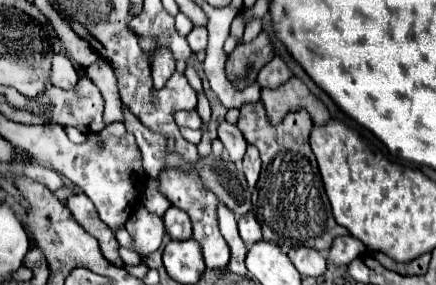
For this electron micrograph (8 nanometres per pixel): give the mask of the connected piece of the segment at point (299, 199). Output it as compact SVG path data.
M246 104L240 108L238 128L248 144L256 144L262 156L262 172L258 180L258 202L254 214L262 226L264 240L290 248L314 248L326 252L336 236L348 234L346 228L336 224L330 212L330 204L320 180L314 152L308 144L312 120L304 110L288 114L280 124L272 126L264 114L264 106Z

